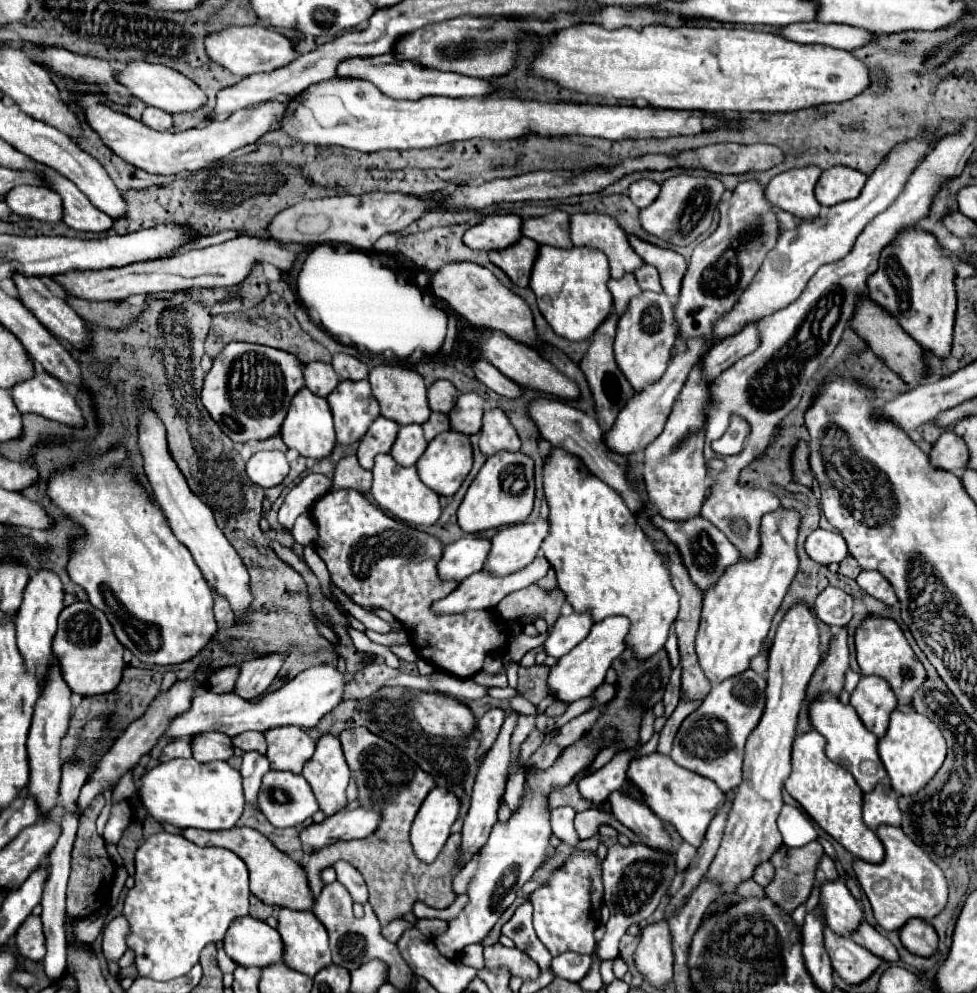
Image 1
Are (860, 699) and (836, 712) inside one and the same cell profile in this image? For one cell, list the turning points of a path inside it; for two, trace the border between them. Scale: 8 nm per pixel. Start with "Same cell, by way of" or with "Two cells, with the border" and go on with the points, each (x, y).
Two cells, with the border (850, 704), (858, 713), (861, 722), (864, 723), (864, 727), (874, 733), (879, 740)

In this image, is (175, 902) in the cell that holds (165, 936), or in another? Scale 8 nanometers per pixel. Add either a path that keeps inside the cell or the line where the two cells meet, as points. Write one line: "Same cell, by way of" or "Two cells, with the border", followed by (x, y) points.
Same cell, by way of (164, 923)

